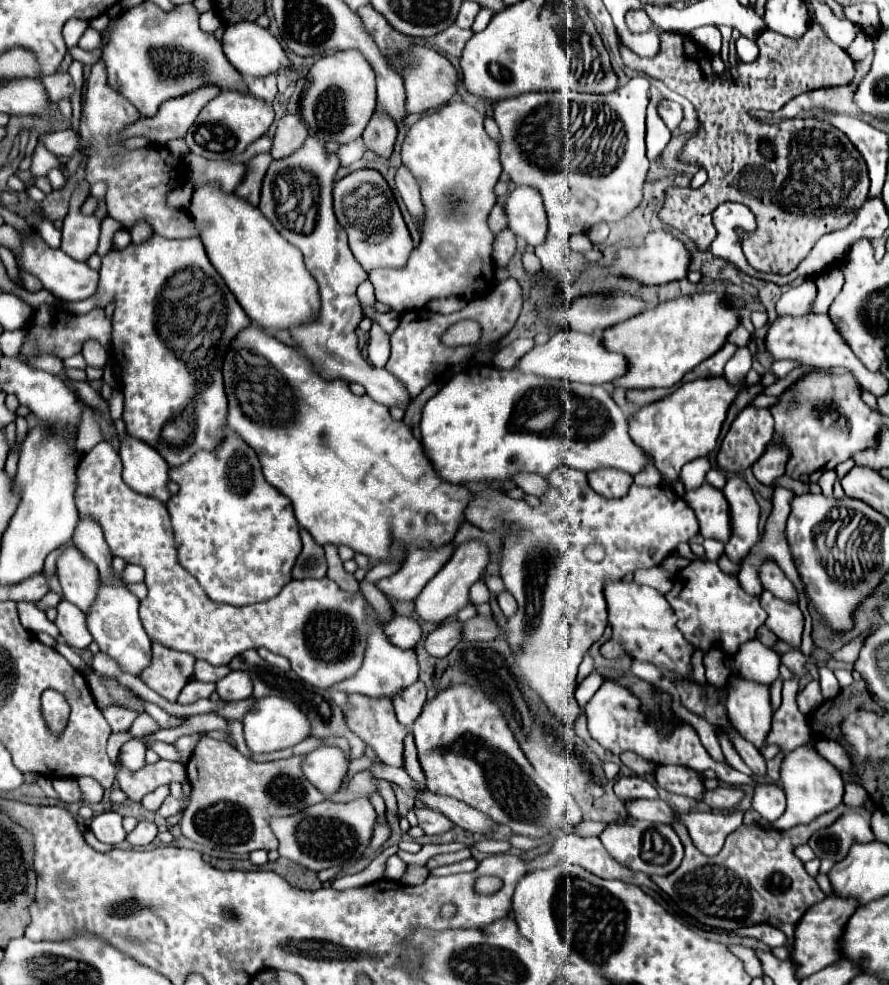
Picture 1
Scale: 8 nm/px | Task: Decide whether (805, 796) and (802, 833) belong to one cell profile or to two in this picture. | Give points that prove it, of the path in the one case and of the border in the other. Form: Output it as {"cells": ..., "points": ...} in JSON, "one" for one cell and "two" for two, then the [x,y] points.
{"cells":"two","points":[[771,827],[777,830],[790,830],[793,826],[810,824],[821,814],[826,814],[843,803]]}

